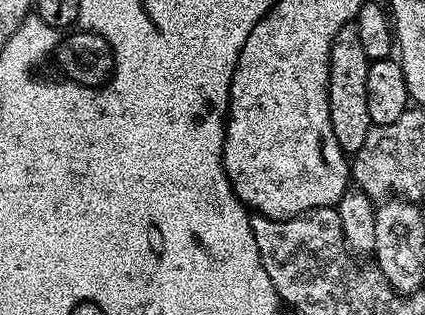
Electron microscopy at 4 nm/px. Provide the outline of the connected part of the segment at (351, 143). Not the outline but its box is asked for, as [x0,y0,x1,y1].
[327,21,373,156]

